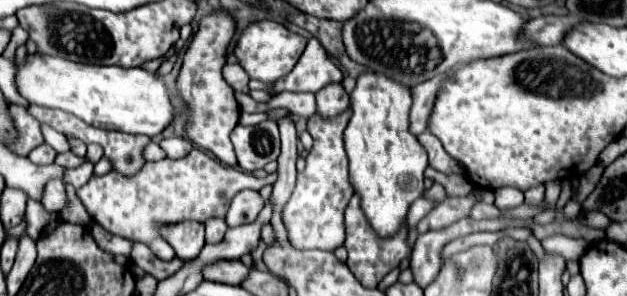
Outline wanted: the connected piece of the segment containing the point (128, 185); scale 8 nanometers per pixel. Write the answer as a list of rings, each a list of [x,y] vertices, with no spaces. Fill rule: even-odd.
[[[194,148],[186,158],[180,160],[166,158],[160,162],[146,162],[134,178],[124,178],[116,172],[108,172],[98,178],[92,176],[86,186],[76,190],[76,194],[86,206],[88,214],[104,230],[126,240],[144,242],[160,260],[172,260],[172,246],[156,232],[160,224],[176,224],[182,220],[204,222],[208,216],[224,218],[234,194],[246,188],[260,190],[266,184],[274,184],[274,180],[270,180],[270,176],[260,180]]]

